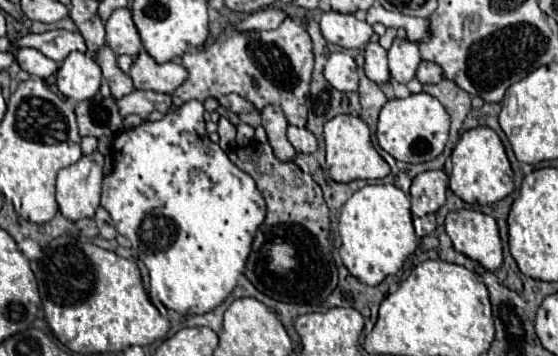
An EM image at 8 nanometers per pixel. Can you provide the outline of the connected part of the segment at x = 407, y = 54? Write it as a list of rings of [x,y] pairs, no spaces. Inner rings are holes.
[[[395,39],[389,49],[389,71],[397,83],[407,83],[415,77],[421,63],[421,53],[409,39]]]

